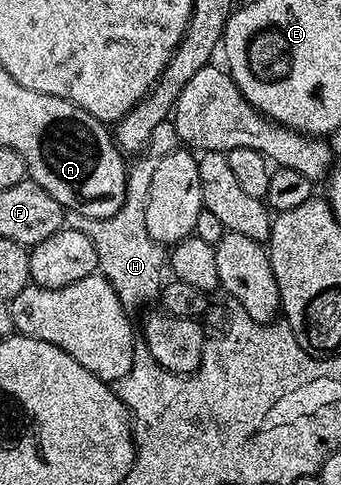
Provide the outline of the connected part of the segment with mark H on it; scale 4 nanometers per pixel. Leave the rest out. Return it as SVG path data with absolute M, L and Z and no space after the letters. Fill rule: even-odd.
M167 120L164 123L160 123L159 126L155 128L154 131L152 131L152 138L149 140L149 143L146 148L146 154L143 154L142 156L139 156L135 161L137 161L135 164L134 162L129 166L129 169L127 170L127 178L126 178L126 189L125 189L125 199L124 203L121 204L121 207L119 211L116 211L116 213L112 217L105 217L102 220L93 220L90 217L82 216L78 212L72 212L68 211L65 214L64 217L64 223L65 226L69 229L79 230L82 234L88 235L89 239L92 241L92 245L96 250L97 255L97 261L98 261L98 269L101 273L101 276L106 277L110 282L112 283L112 287L115 291L118 292L118 298L120 299L120 303L123 305L123 307L126 308L127 313L134 315L137 314L136 311L138 308L141 307L142 304L145 303L146 300L149 299L149 297L157 298L160 293L160 286L163 284L164 276L162 277L162 269L164 273L164 268L166 265L166 251L165 248L161 245L159 245L158 242L154 241L151 237L151 235L148 233L147 229L147 197L148 197L148 191L151 189L151 183L152 183L152 176L153 172L156 169L156 163L159 161L160 158L163 158L164 155L170 154L172 150L179 148L180 142L178 140L178 132L175 131L175 127L173 125L173 122L171 120Z

